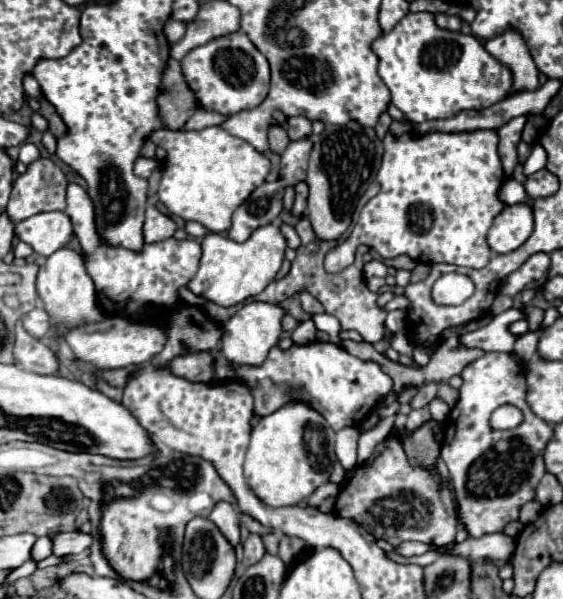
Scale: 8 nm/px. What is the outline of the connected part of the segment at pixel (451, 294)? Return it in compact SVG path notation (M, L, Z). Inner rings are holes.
M445 274L441 276L431 290L431 298L435 304L463 304L471 294L475 292L475 284L469 276L465 274Z

